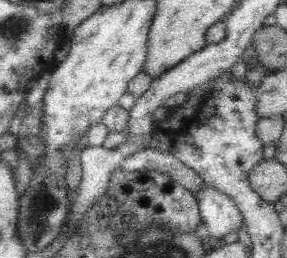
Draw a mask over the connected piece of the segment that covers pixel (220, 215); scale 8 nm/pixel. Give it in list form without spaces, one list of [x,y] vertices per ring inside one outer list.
[[[208,185],[193,194],[198,201],[200,218],[208,227],[210,237],[223,238],[232,232],[238,232],[244,224],[240,209],[224,193]]]

